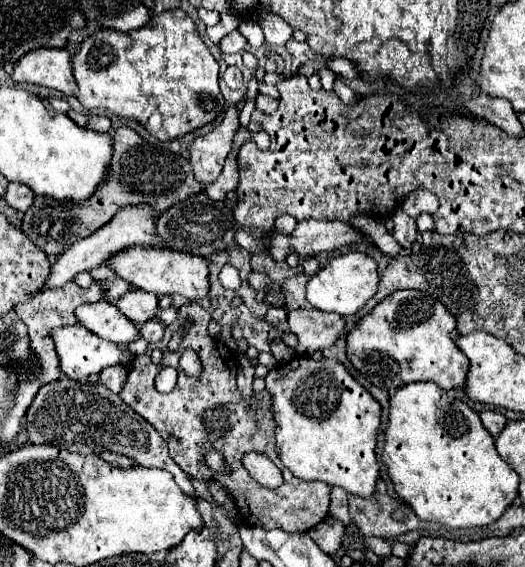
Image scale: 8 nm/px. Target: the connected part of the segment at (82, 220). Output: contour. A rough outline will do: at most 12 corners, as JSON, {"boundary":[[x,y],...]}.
{"boundary":[[114,131],[108,179],[84,203],[36,197],[22,231],[48,255],[126,205],[160,213],[202,191],[192,167]]}

